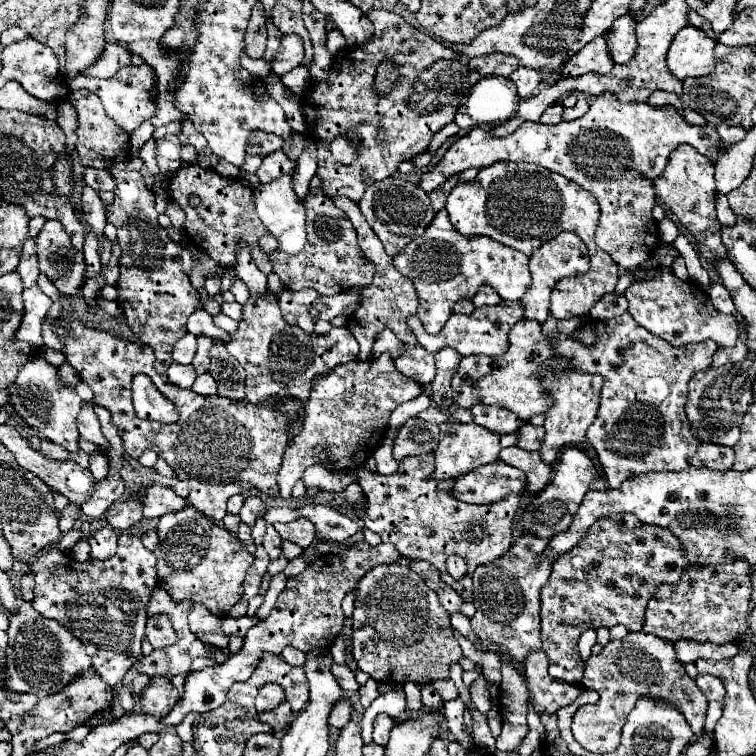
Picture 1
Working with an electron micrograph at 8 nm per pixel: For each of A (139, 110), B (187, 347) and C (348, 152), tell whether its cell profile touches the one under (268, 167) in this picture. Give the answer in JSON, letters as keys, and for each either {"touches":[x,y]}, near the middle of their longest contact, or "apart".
{"A":"apart","B":"apart","C":"apart"}

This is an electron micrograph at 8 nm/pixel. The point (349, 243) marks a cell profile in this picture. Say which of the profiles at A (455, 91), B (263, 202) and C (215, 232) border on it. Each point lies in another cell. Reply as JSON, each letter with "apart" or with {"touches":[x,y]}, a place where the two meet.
{"A":{"touches":[324,193]},"B":{"touches":[305,231]},"C":{"touches":[270,262]}}

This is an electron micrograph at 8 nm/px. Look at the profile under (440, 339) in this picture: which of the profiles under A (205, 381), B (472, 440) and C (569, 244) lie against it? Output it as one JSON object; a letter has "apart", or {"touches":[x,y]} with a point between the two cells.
{"A":"apart","B":"apart","C":{"touches":[523,308]}}

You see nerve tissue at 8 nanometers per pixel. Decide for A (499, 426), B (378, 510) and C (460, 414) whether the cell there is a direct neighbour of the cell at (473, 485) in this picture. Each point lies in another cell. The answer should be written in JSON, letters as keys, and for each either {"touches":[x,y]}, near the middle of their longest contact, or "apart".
{"A":"apart","B":{"touches":[479,503]},"C":"apart"}

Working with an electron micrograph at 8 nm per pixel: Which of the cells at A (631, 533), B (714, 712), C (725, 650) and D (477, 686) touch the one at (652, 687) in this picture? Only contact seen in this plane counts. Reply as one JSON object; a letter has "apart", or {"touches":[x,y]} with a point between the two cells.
{"A":{"touches":[583,673]},"B":{"touches":[705,716]},"C":{"touches":[675,654]},"D":"apart"}

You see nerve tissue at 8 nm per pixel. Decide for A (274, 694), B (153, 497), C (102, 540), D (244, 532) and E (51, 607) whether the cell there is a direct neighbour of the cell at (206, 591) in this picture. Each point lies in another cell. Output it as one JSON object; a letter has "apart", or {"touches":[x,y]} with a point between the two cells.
{"A":"apart","B":{"touches":[171,511]},"C":"apart","D":{"touches":[243,544]},"E":{"touches":[155,568]}}

